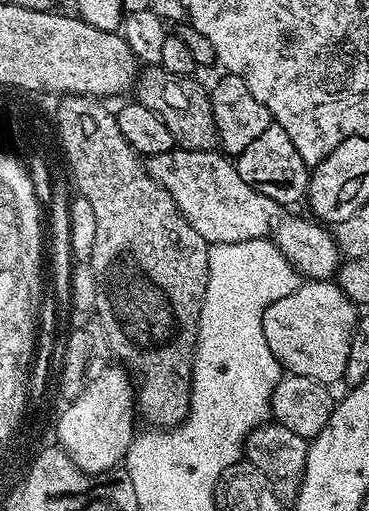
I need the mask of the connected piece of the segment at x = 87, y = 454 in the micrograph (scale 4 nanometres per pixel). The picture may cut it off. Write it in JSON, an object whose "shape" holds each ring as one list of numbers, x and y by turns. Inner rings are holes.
{"shape":[[102,367,94,381,86,383,78,396,68,401,69,405,61,412,57,420,57,440,62,452,67,453,72,467,81,472,112,472,124,461,127,450,135,435,135,384,130,373,124,367]]}

